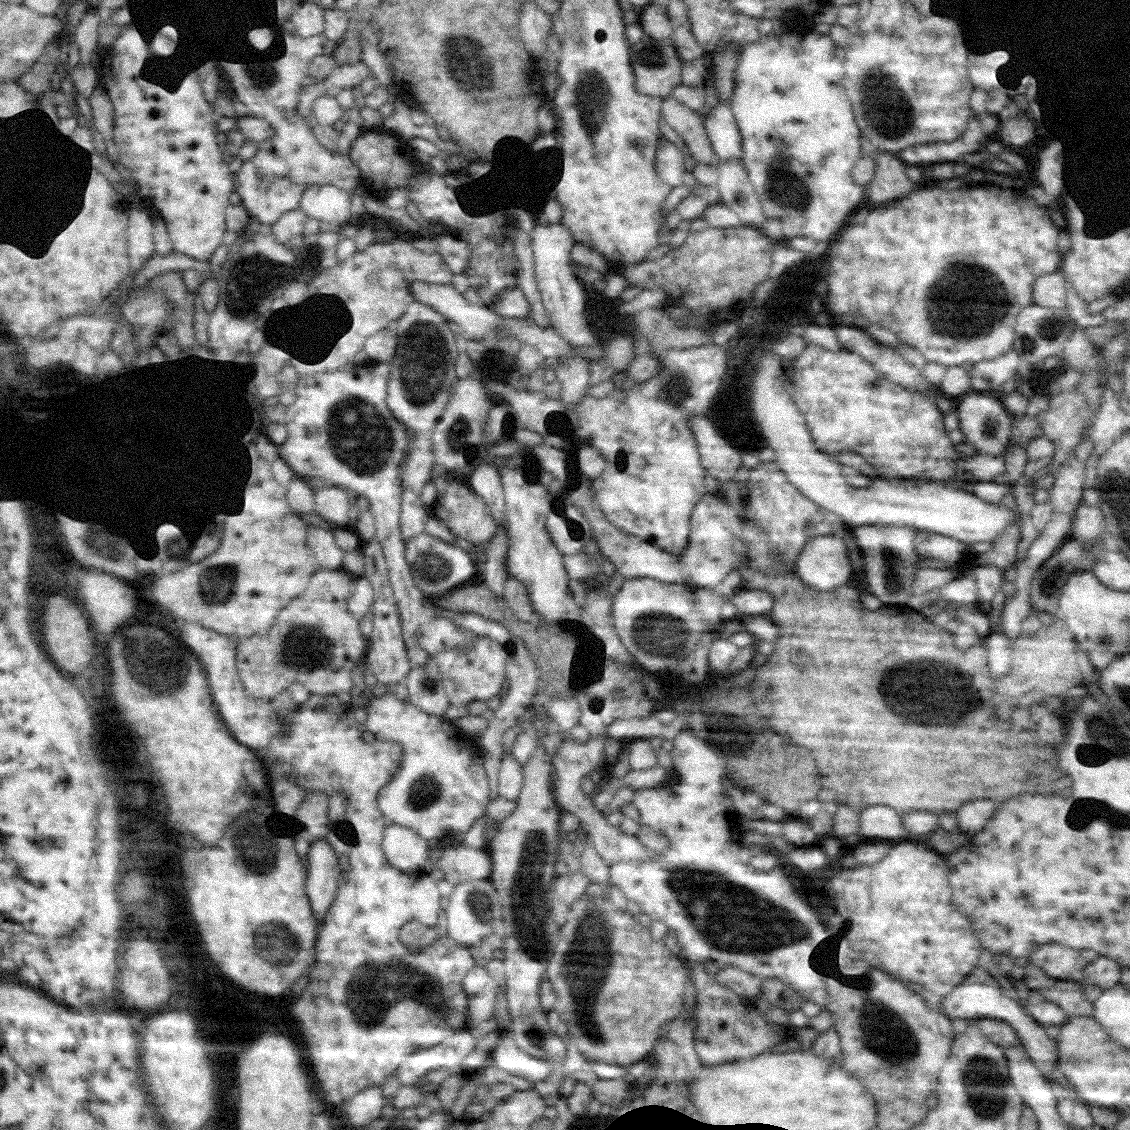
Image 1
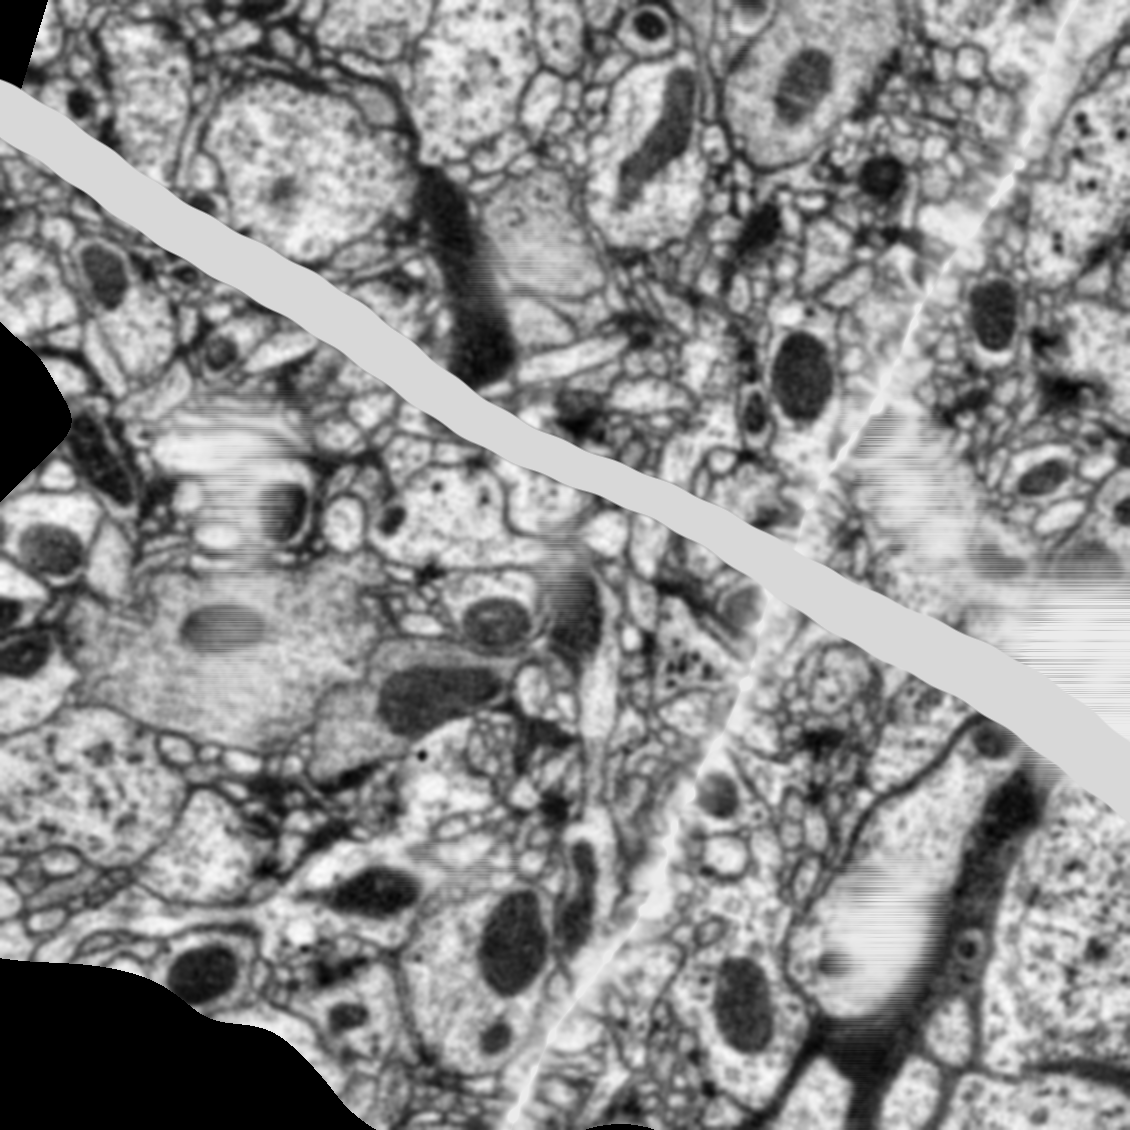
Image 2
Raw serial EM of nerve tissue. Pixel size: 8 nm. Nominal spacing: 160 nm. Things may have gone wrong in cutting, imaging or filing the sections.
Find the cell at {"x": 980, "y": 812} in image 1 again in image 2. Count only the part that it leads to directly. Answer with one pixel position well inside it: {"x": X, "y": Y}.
{"x": 179, "y": 750}

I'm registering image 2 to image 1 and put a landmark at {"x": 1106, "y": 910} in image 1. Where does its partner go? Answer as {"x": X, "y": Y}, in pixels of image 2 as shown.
{"x": 16, "y": 814}

